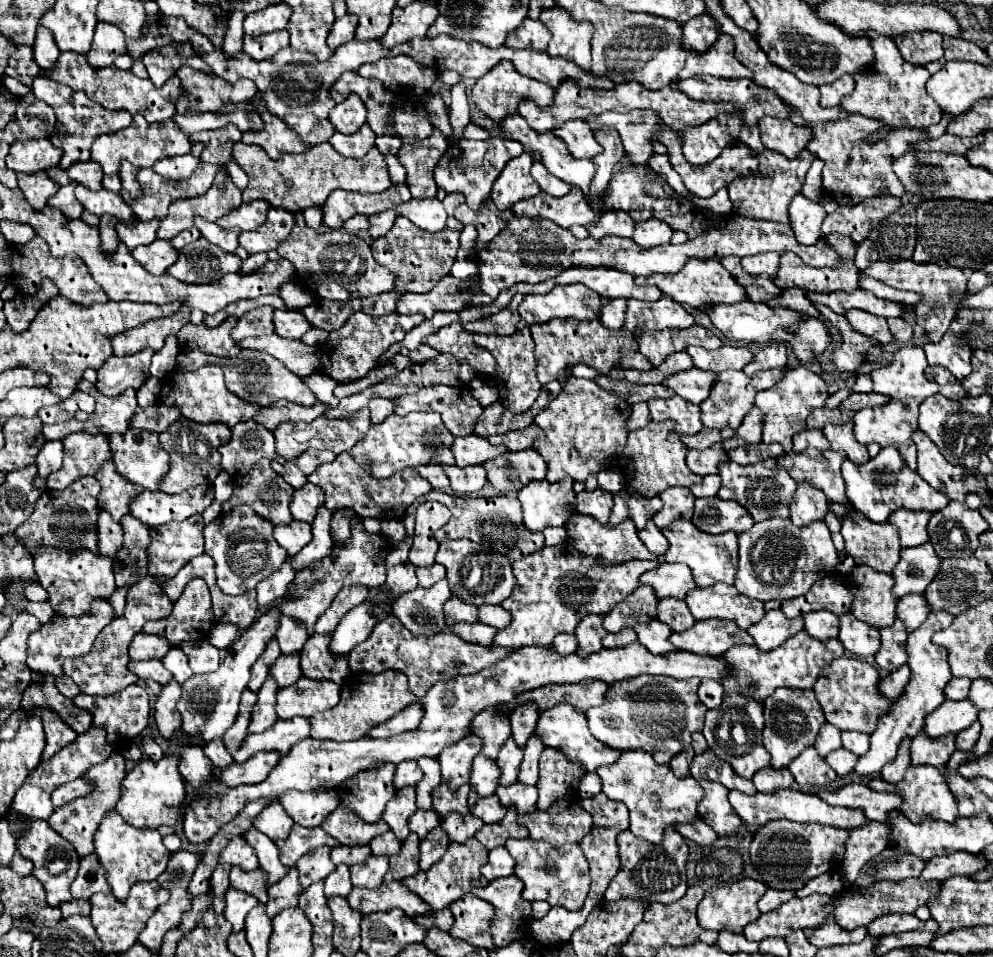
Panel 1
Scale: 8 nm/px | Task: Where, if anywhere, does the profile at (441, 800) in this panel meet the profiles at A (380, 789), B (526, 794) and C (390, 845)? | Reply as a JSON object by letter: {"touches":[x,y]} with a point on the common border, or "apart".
{"A":"apart","B":"apart","C":"apart"}

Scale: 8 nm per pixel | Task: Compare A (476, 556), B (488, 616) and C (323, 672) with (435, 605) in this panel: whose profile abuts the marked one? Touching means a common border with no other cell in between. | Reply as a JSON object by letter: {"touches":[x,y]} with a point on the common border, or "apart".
{"A":{"touches":[449,586]},"B":"apart","C":"apart"}

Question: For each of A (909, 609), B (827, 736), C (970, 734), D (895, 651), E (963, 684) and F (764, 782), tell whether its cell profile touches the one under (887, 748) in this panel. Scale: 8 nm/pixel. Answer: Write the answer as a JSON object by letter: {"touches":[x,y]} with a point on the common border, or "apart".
{"A":{"touches":[920,625]},"B":"apart","C":"apart","D":{"touches":[906,649]},"E":{"touches":[945,686]},"F":"apart"}

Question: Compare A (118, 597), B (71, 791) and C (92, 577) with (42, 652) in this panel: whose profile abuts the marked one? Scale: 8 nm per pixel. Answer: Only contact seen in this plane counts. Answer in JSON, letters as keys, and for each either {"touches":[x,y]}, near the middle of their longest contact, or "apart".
{"A":{"touches":[111,607]},"B":"apart","C":{"touches":[83,614]}}

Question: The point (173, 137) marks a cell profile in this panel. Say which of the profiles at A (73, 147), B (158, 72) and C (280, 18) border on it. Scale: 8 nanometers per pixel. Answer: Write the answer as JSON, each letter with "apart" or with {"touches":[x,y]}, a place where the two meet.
{"A":{"touches":[108,133]},"B":"apart","C":"apart"}

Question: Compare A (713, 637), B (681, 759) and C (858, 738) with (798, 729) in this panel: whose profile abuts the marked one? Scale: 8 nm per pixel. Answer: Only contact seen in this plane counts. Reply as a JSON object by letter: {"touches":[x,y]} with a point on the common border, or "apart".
{"A":"apart","B":"apart","C":"apart"}

